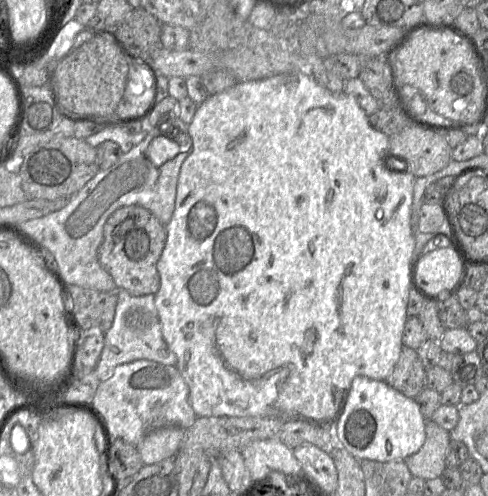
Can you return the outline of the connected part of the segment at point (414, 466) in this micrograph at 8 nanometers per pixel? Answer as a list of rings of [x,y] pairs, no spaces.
[[[432,420],[426,421],[426,438],[422,447],[404,461],[413,477],[424,480],[441,478],[446,468],[450,432]]]

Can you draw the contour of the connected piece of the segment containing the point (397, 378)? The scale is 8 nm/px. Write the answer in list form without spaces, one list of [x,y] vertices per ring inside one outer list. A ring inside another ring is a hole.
[[[403,346],[393,371],[385,380],[392,388],[415,398],[425,387],[425,367],[415,349]]]

